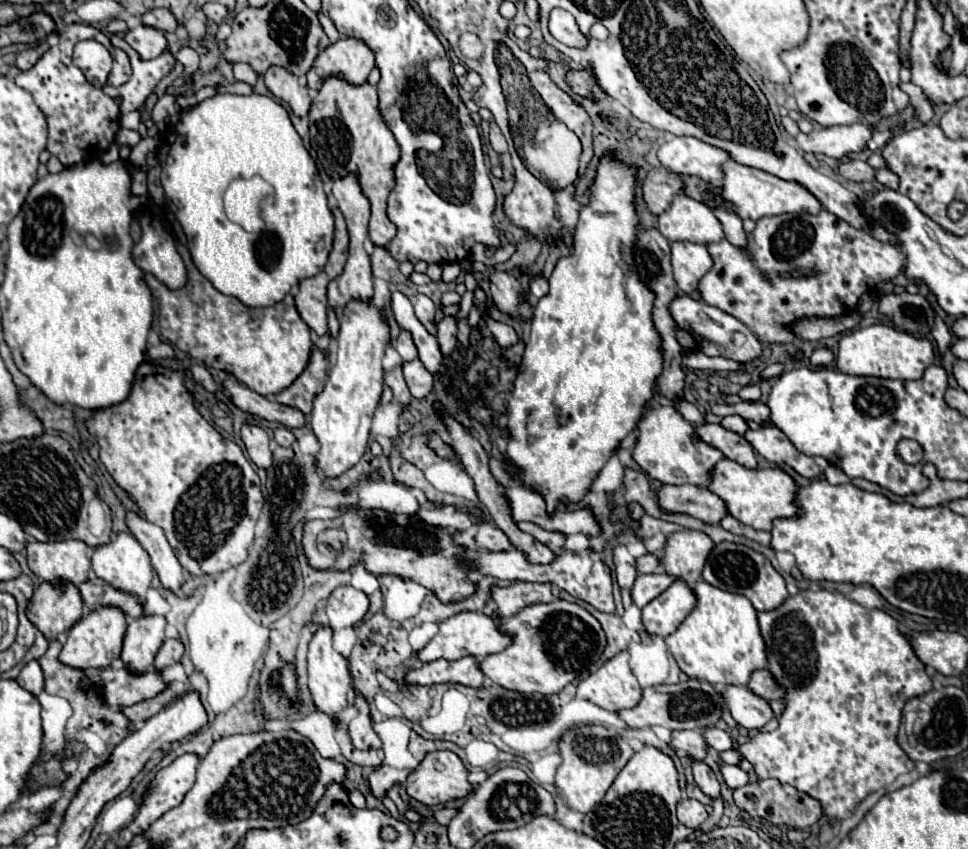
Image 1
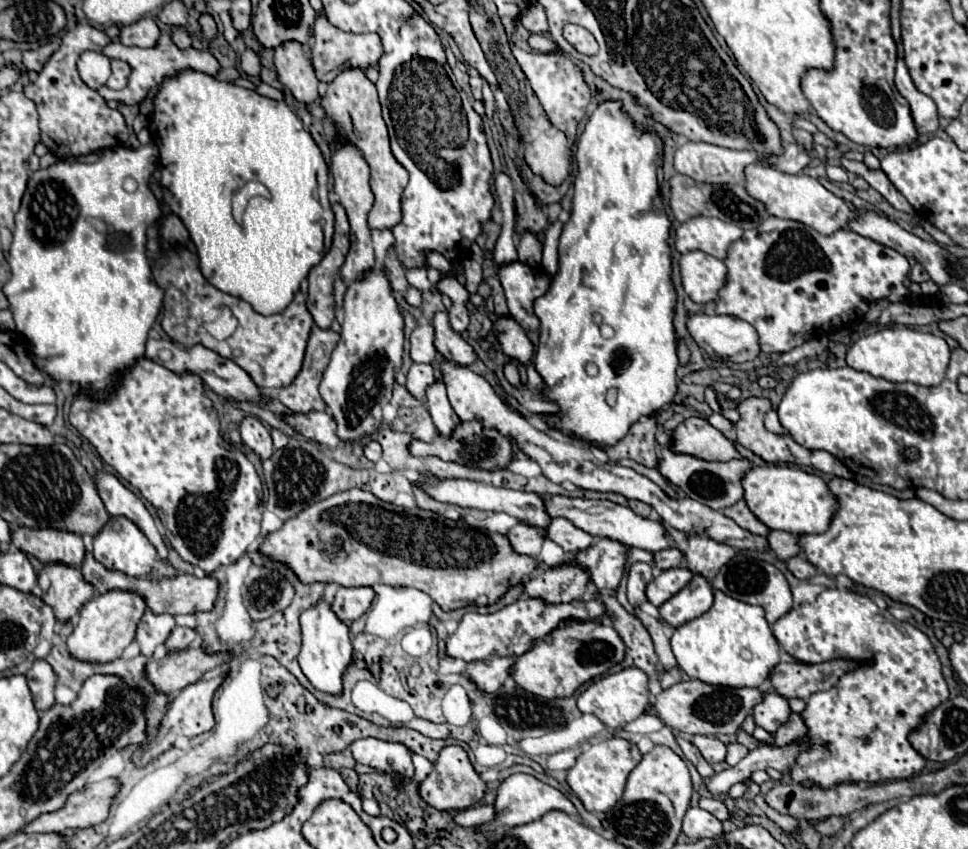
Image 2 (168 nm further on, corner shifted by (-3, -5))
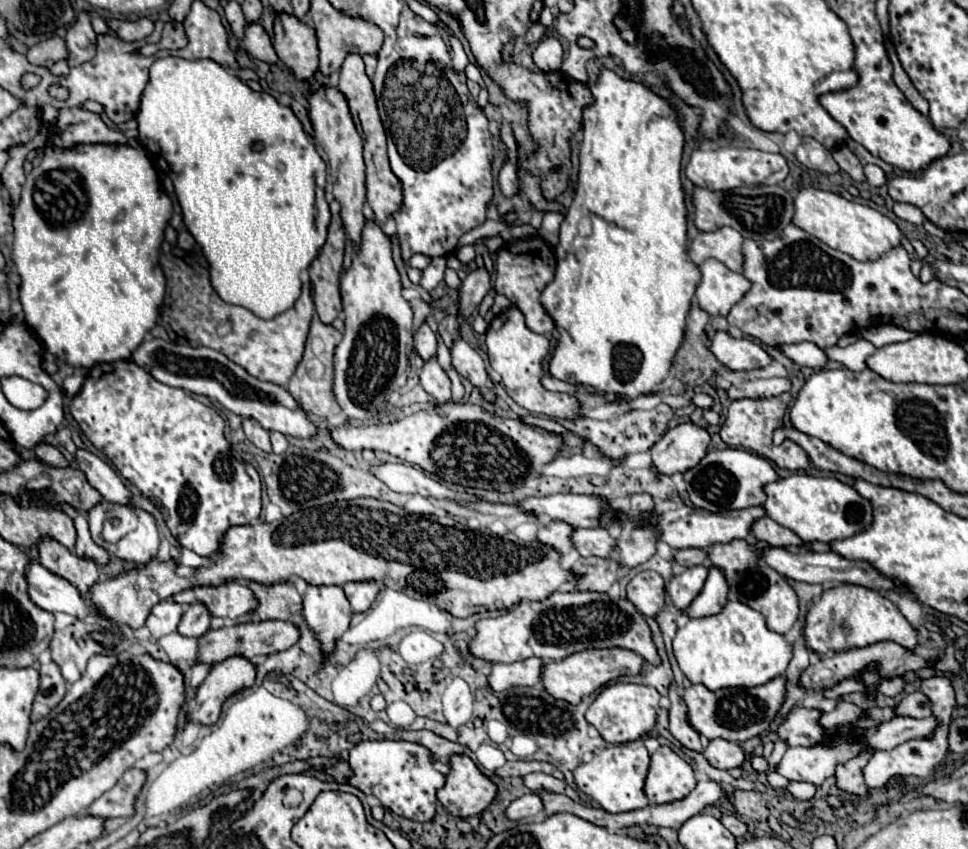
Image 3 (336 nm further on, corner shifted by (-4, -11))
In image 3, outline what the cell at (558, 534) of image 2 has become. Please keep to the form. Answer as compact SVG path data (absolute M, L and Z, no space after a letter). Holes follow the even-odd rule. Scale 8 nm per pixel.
M576 528L572 540L582 556L612 558L616 552L616 540L604 528Z

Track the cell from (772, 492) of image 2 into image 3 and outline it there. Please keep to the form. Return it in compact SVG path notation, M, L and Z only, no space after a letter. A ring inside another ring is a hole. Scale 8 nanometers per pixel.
M794 474L790 478L768 484L764 490L768 496L764 504L768 516L784 528L796 532L806 542L844 540L868 530L872 524L872 504L838 478ZM830 504L834 504L836 510L830 510Z

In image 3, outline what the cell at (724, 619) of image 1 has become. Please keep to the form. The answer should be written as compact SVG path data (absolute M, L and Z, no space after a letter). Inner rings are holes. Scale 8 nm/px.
M728 602L716 616L692 618L674 636L674 656L680 670L692 684L704 684L708 690L730 686L760 686L786 672L792 658L792 646L782 634L770 632L760 612L742 602Z

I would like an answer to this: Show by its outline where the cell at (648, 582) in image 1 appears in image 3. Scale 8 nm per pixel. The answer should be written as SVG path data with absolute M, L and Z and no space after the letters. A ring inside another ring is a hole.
M692 566L686 568L682 574L674 576L666 584L666 594L676 608L688 608L690 602L700 594L708 576L706 566Z

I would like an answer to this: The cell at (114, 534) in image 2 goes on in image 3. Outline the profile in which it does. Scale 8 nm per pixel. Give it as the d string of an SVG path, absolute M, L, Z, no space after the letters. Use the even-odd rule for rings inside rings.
M102 500L88 510L88 524L94 536L94 542L104 546L110 554L122 560L128 560L140 566L140 564L146 564L150 558L154 558L158 552L160 536L158 536L156 518L142 508L136 508L134 504L114 504L114 502Z

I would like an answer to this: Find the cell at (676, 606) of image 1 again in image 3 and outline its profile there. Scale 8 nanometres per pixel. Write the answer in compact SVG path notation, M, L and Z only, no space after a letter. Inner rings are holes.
M710 566L710 574L708 574L708 580L706 580L702 592L696 596L694 604L690 604L690 608L686 608L688 616L700 618L700 616L718 614L728 600L728 590L730 588L728 588L724 572L716 566Z

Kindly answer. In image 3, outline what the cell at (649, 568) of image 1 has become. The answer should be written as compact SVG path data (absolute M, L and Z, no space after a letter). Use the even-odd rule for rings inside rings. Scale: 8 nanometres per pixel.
M684 548L674 554L674 560L682 566L698 566L708 562L708 554L706 550L700 550L700 548Z

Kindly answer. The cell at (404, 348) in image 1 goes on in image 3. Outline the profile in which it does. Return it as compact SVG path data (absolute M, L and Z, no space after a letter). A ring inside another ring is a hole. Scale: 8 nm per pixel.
M426 322L416 330L416 334L414 334L414 346L416 346L416 352L424 360L428 360L430 356L436 354L436 336L434 336L434 332L430 330L430 326Z

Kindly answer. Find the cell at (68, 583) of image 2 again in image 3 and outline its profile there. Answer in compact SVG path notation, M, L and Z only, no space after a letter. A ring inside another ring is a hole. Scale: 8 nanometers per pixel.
M50 536L40 538L38 550L40 550L40 564L44 568L50 568L50 572L70 580L84 596L88 594L92 584L98 582L98 564L94 560L76 556L54 538Z

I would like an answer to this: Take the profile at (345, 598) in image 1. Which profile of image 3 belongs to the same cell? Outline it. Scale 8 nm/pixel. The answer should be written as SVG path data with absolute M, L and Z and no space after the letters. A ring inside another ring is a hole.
M376 580L346 582L342 588L344 588L346 598L348 598L354 612L366 612L374 604L374 600L380 592L380 584Z

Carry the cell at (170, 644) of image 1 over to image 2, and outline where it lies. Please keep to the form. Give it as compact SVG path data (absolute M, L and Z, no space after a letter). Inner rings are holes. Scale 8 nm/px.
M177 626L177 628L169 634L169 638L167 638L167 642L165 642L167 652L181 652L181 650L185 650L185 648L189 648L189 646L195 642L195 638L197 638L197 632L195 632L195 630Z

